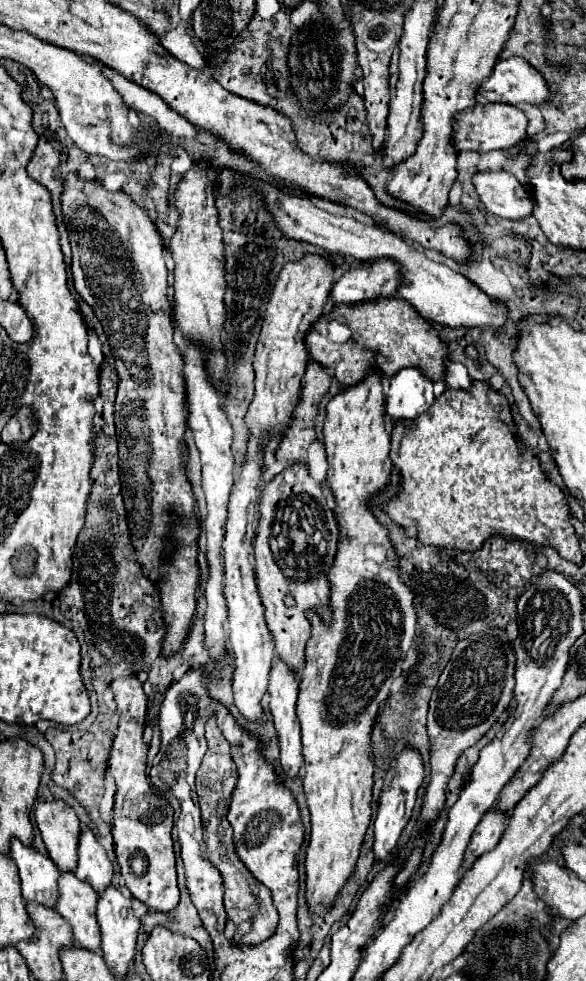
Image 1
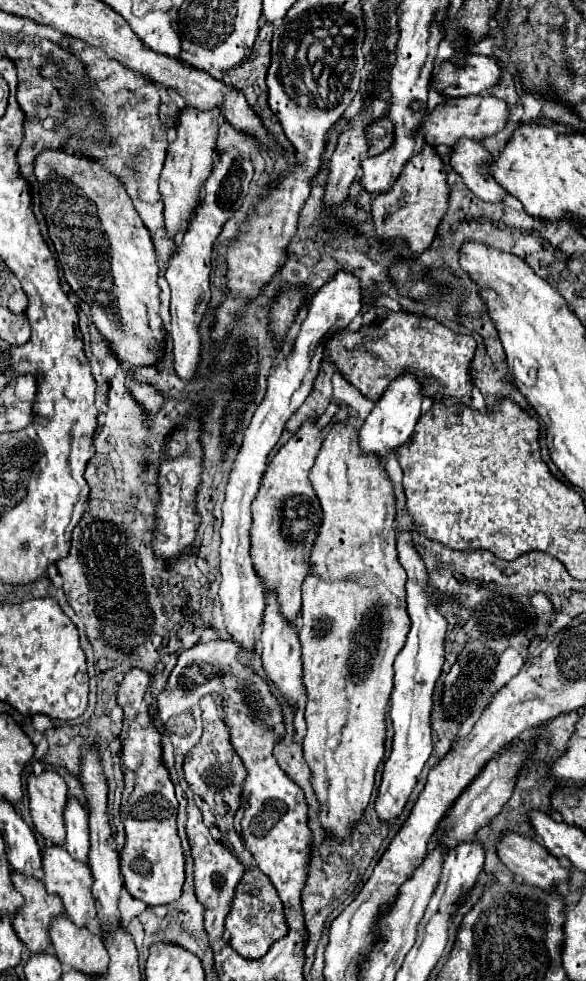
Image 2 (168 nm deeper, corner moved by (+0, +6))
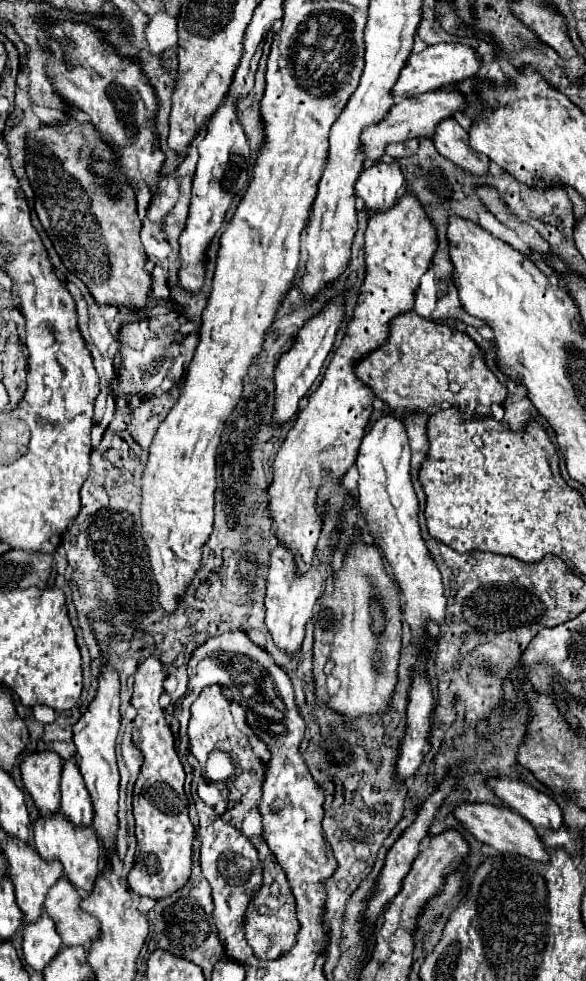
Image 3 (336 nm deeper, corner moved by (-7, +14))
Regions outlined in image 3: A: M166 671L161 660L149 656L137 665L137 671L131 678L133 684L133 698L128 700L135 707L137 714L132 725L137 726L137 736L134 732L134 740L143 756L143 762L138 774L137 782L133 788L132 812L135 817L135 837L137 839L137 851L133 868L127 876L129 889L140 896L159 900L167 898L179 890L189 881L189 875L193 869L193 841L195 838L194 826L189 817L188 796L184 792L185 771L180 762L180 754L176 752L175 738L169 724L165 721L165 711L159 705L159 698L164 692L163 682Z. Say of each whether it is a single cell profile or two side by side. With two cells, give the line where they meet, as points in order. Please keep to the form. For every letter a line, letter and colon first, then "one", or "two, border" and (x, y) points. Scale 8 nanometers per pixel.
A: one

